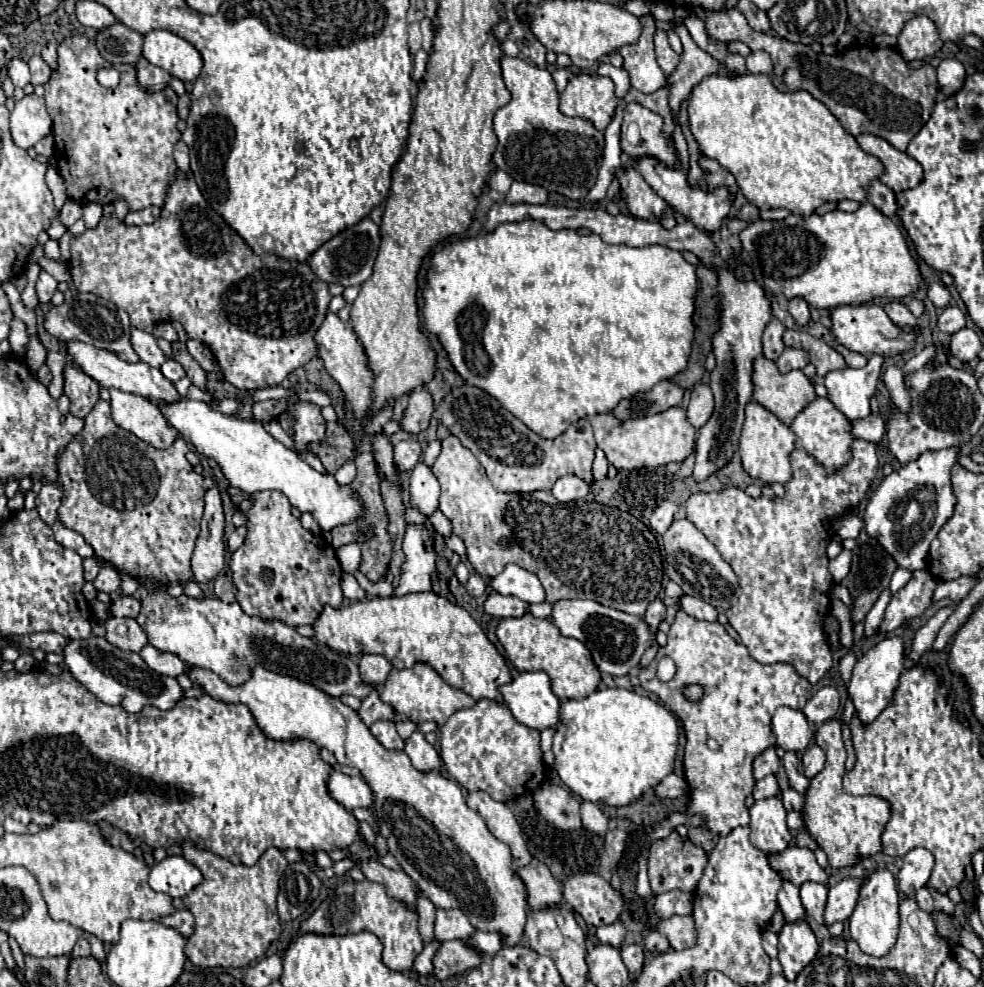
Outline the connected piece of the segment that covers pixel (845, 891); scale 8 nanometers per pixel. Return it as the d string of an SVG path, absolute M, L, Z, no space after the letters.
M845 878L839 884L829 888L829 900L825 908L827 926L831 926L833 922L843 922L853 914L861 884L863 884L863 878Z

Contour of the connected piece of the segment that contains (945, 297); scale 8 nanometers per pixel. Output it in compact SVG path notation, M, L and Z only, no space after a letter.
M941 283L927 284L927 295L936 308L946 307L951 299L950 292Z

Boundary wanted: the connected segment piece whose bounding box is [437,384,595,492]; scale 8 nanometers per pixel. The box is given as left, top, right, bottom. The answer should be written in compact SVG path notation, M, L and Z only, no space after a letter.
M471 384L453 388L437 406L437 418L461 440L465 448L475 454L499 492L549 492L555 480L569 474L579 476L587 484L593 482L591 464L595 456L595 438L591 424L585 418L571 424L561 436L543 440L509 410L505 410L493 396Z

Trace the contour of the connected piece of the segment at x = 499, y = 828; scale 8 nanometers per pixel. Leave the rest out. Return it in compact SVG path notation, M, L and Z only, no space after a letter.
M471 792L467 796L467 806L473 808L485 820L487 828L491 830L491 834L497 840L501 840L503 844L507 844L511 848L511 854L519 868L523 868L531 862L531 854L527 850L521 826L517 824L515 816L503 802L489 798L489 794Z

